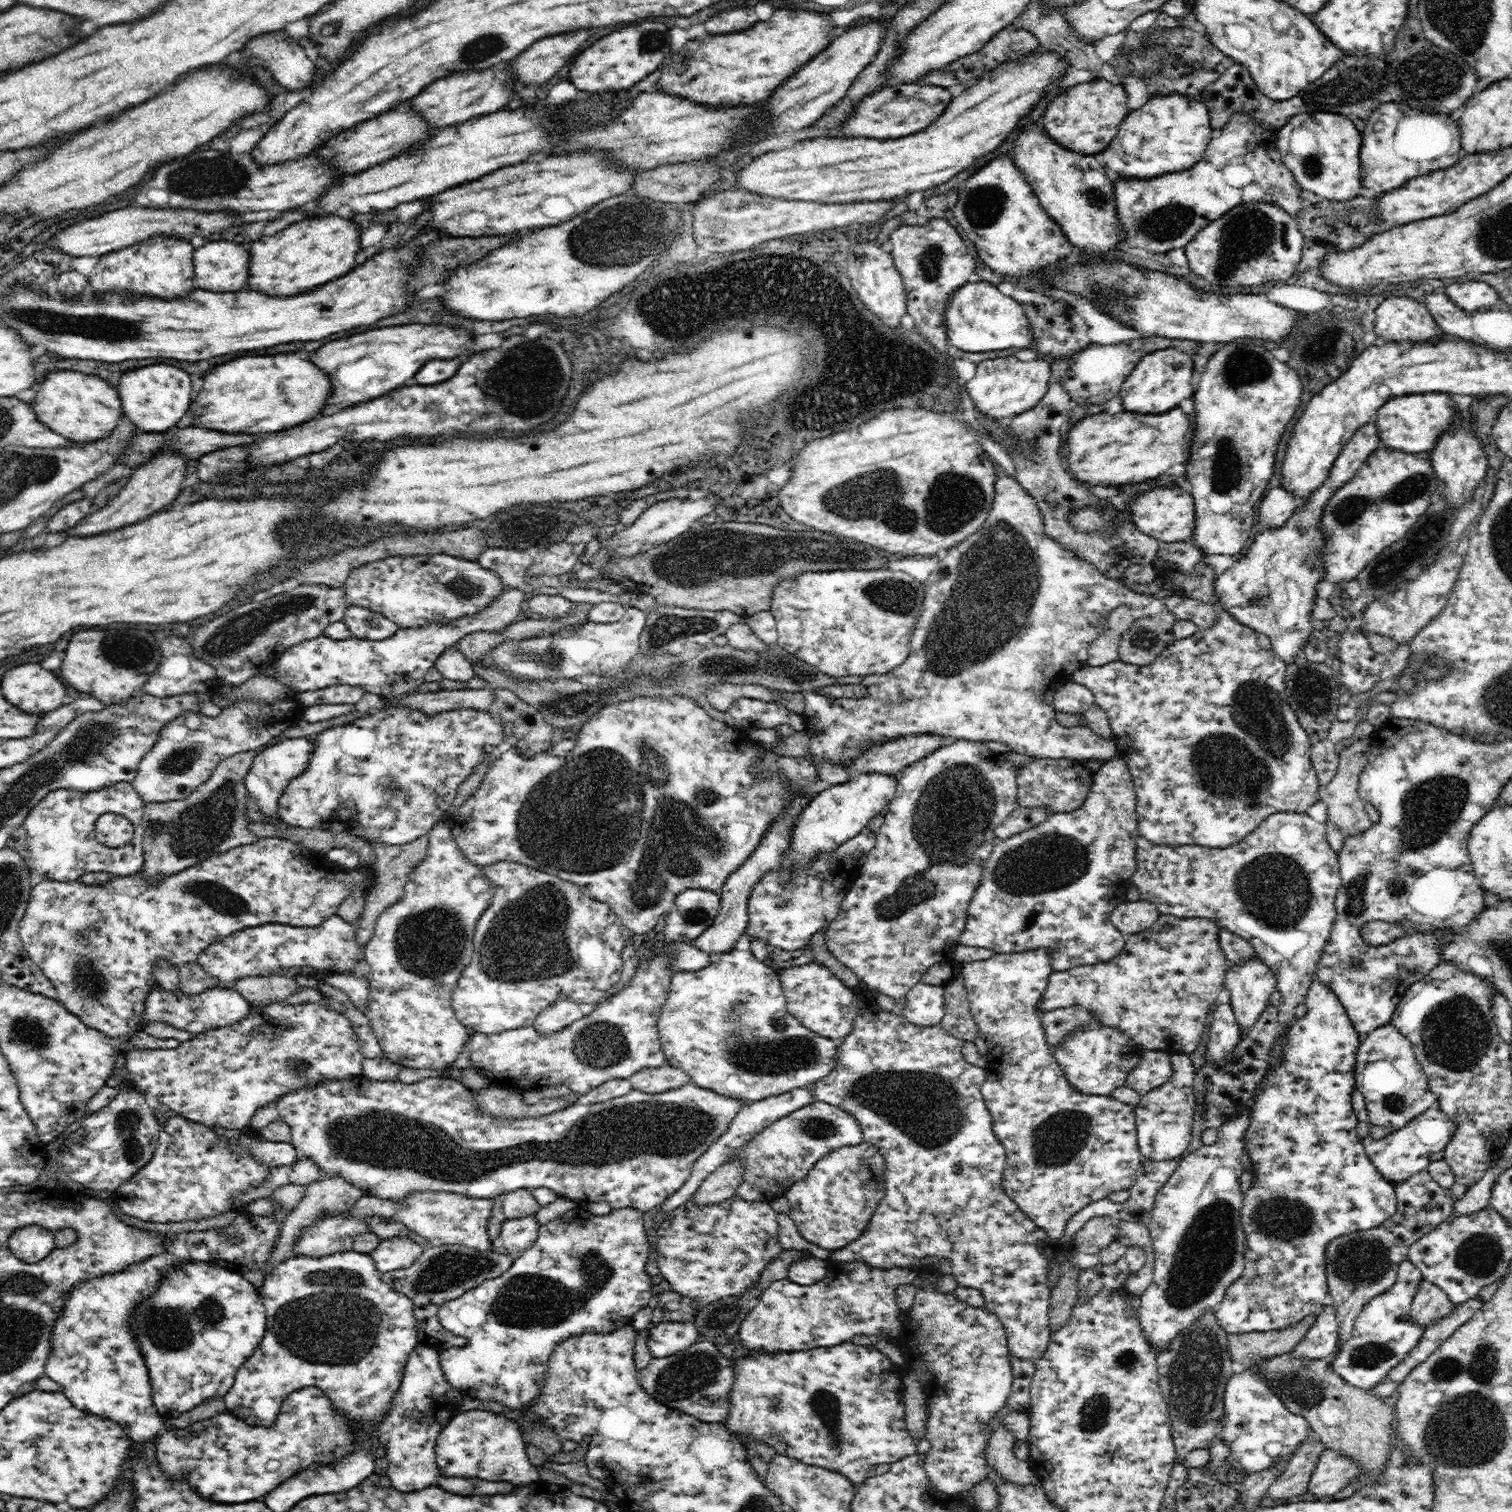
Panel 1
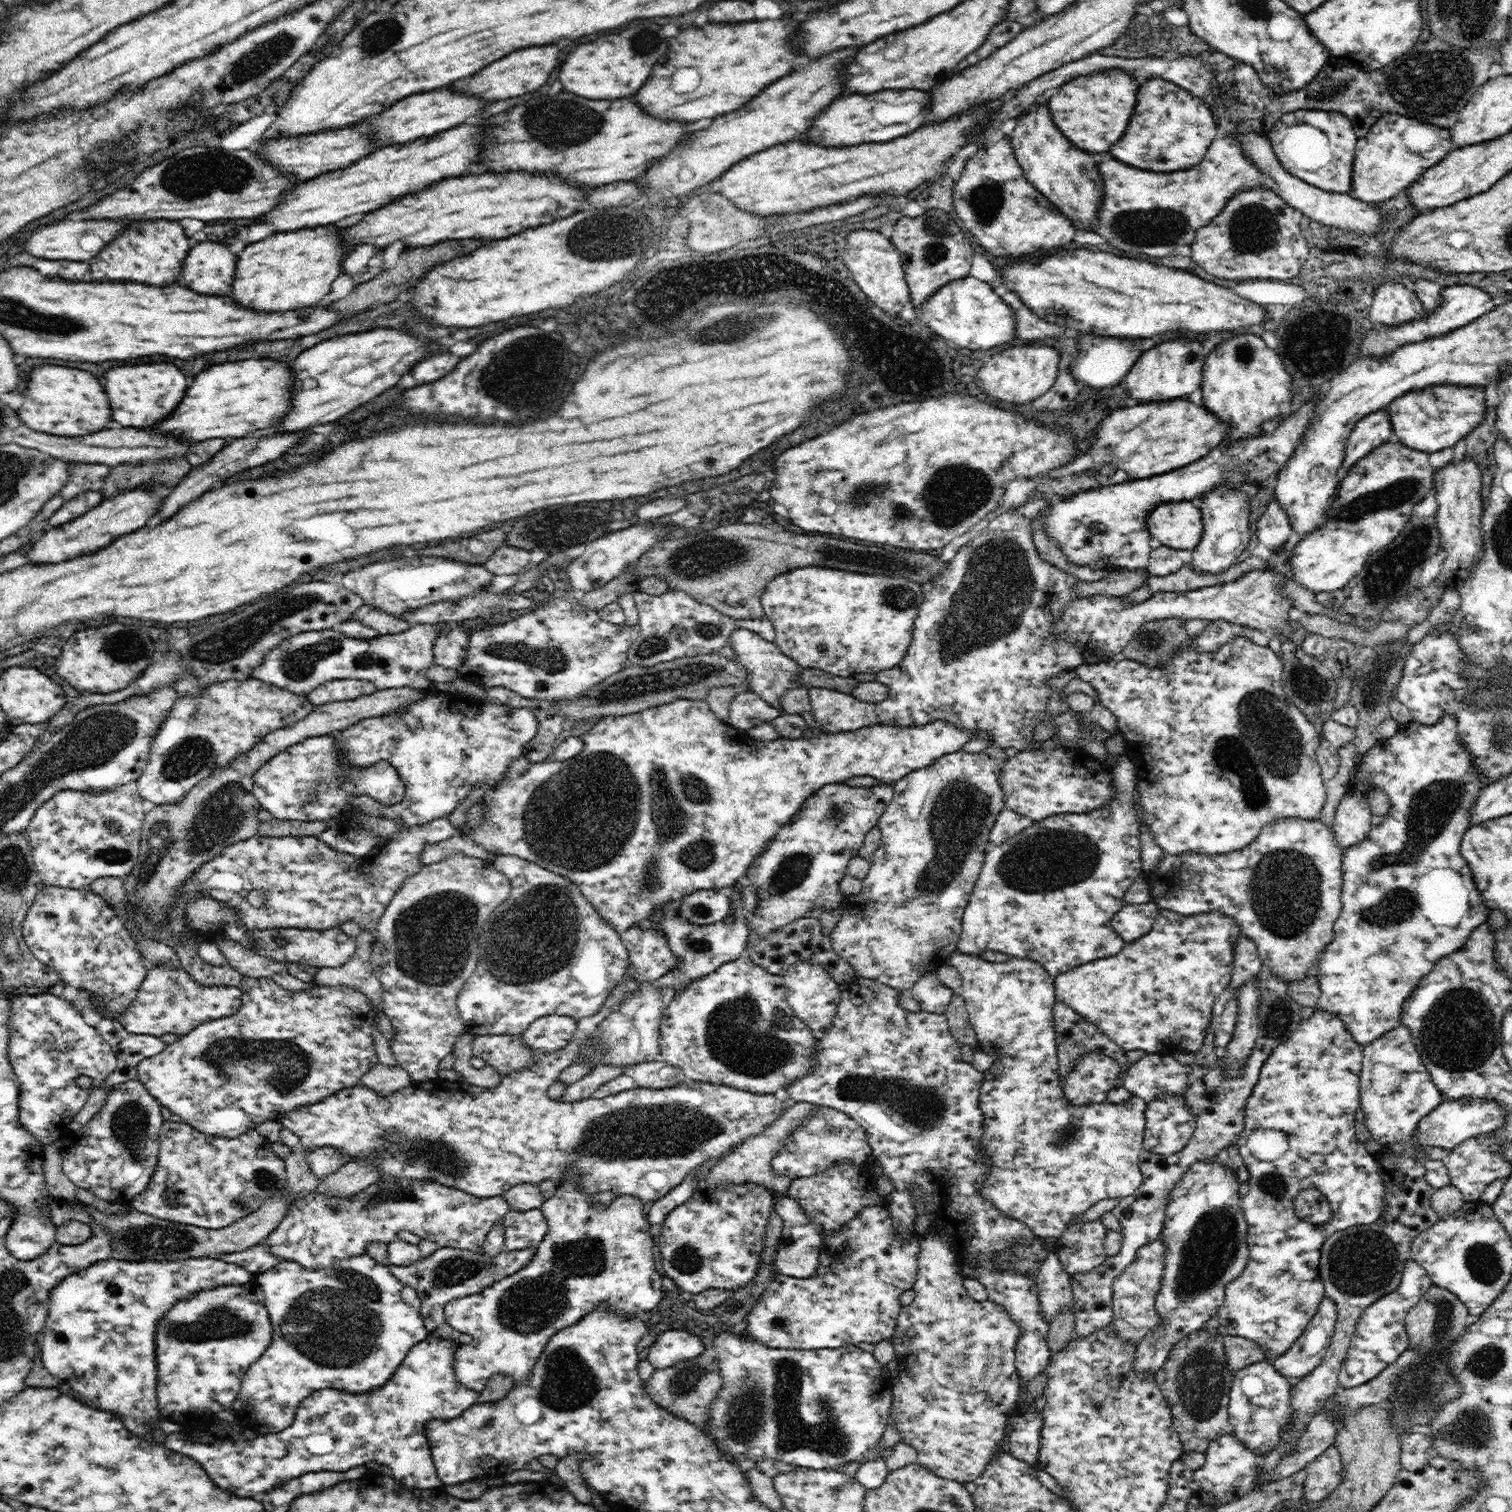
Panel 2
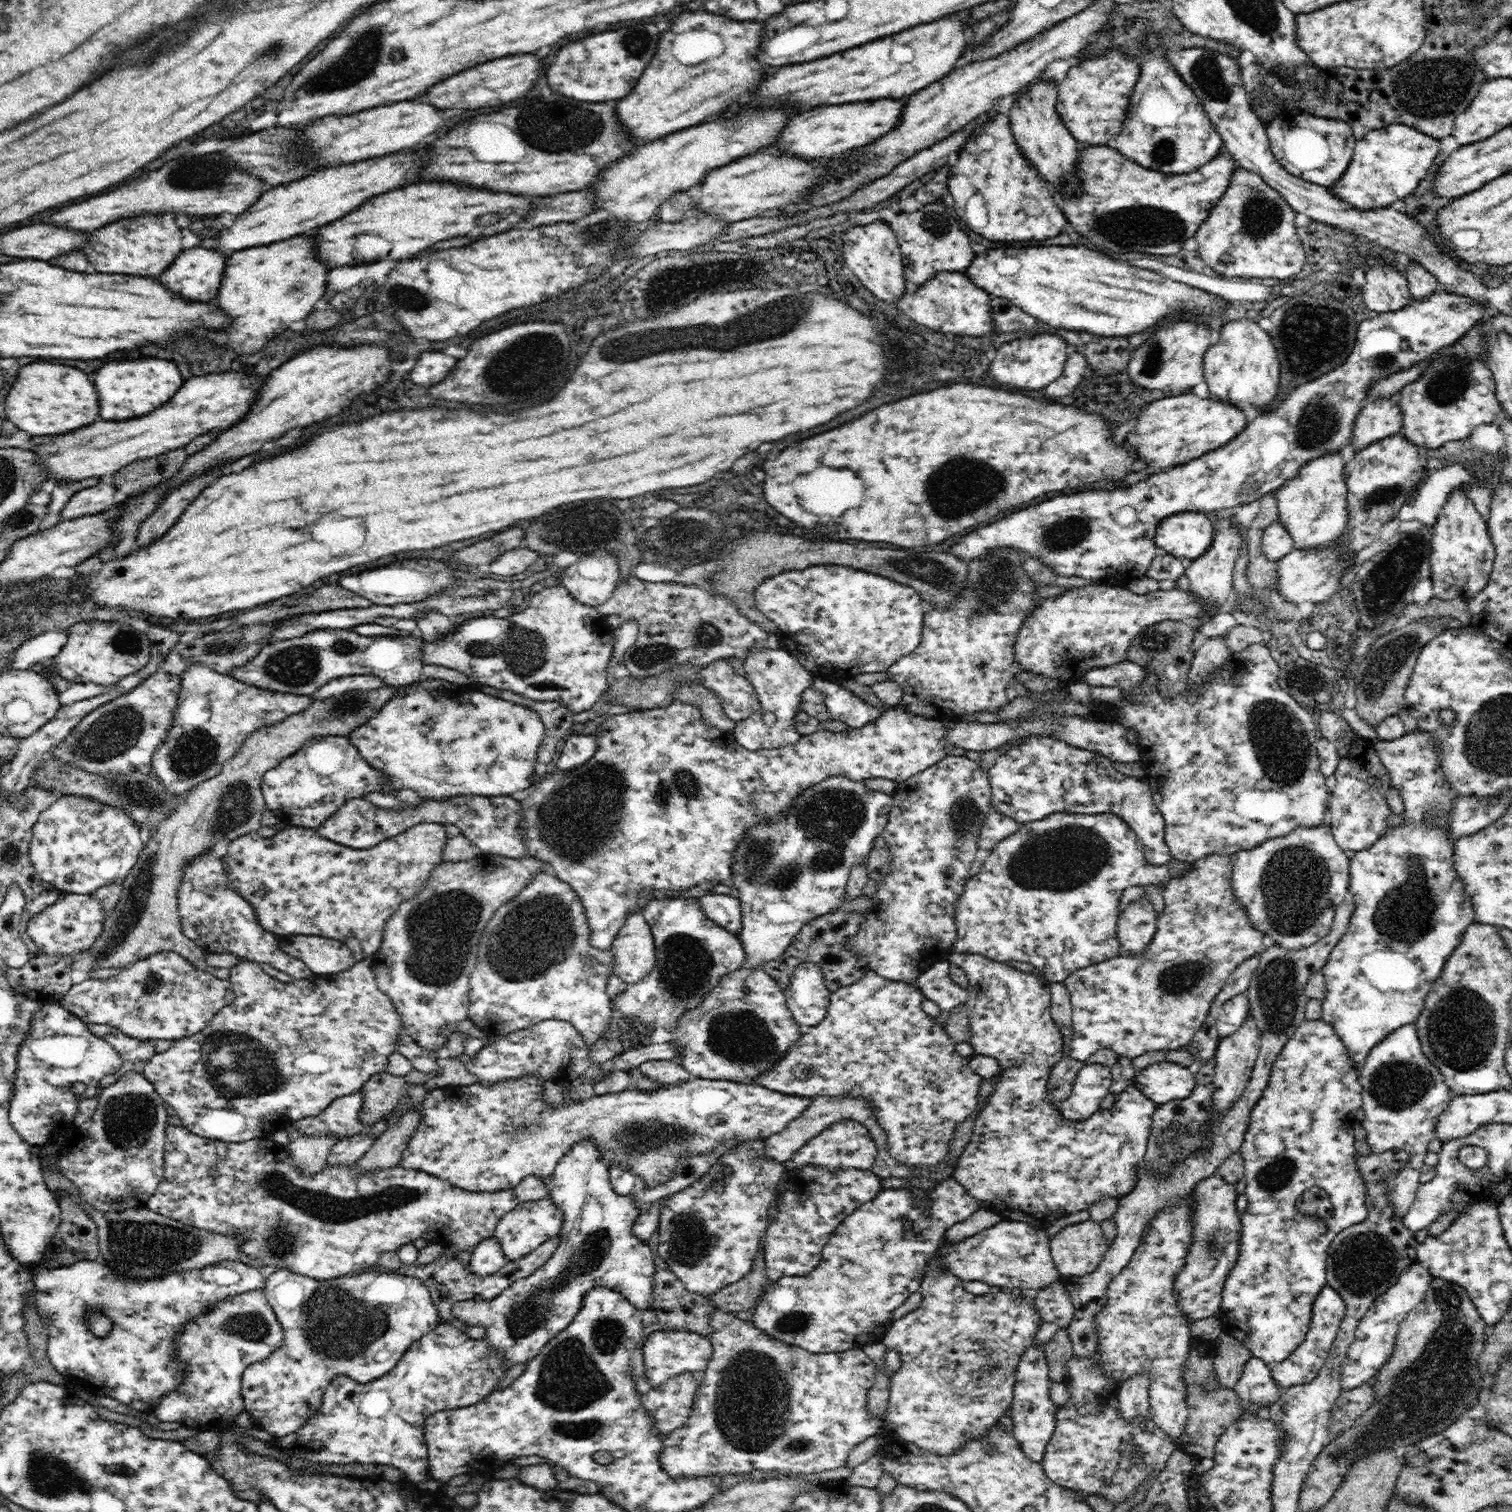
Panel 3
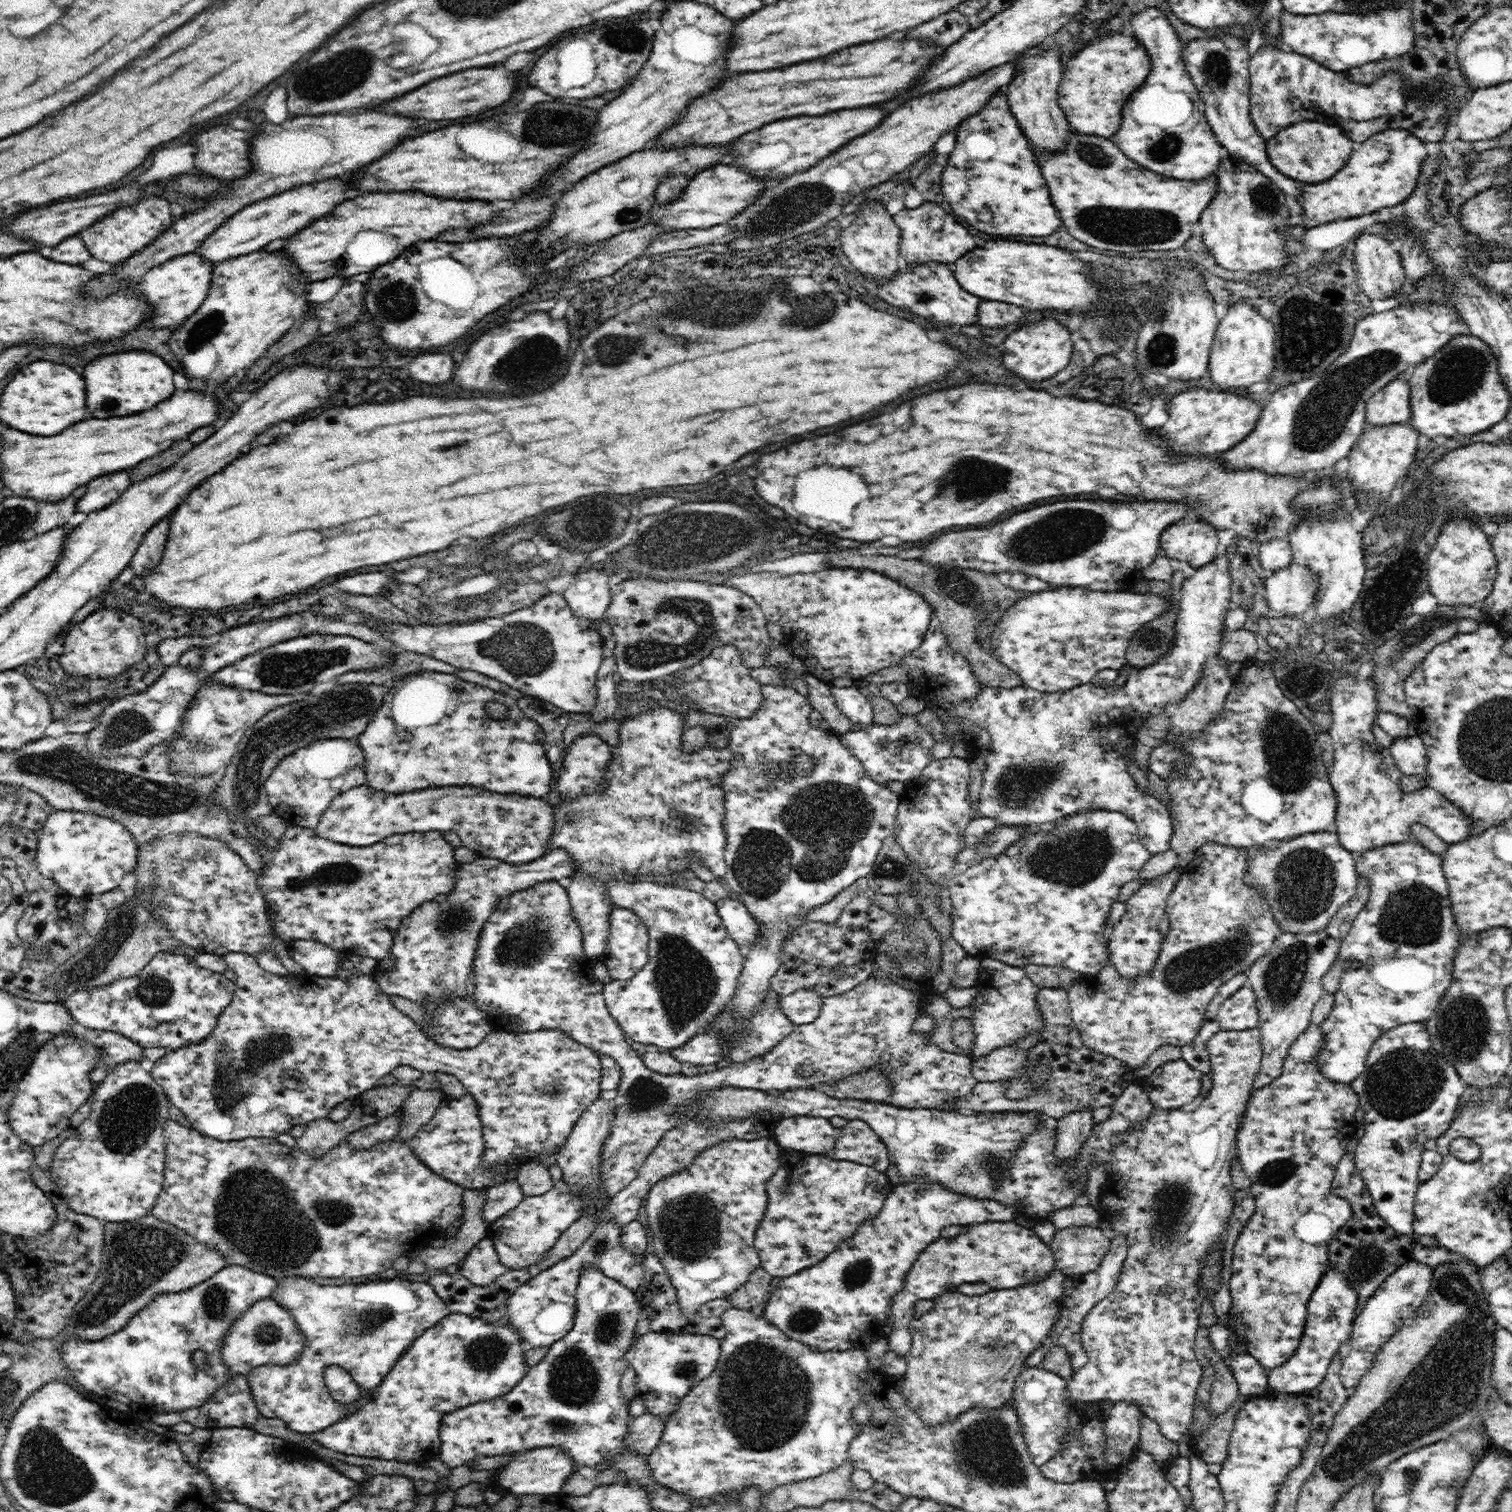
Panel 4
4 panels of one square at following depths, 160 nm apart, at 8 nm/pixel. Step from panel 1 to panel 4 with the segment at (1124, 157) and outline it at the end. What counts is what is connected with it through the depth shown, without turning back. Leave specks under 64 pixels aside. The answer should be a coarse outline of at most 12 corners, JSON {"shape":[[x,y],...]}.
{"shape":[[1162,9],[1131,16],[1152,68],[1120,150],[1176,180],[1217,171],[1222,145]]}

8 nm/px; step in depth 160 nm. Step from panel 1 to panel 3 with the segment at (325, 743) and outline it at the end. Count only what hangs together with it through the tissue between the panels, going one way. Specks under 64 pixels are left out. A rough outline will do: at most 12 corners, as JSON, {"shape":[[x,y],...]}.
{"shape":[[473,686],[399,688],[348,734],[384,809],[537,784],[541,716]]}

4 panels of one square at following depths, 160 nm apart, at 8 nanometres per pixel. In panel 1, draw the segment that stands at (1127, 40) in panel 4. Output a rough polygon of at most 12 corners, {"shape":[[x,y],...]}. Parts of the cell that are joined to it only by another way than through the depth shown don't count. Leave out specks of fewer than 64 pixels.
{"shape":[[1122,84],[1056,96],[1044,128],[1078,154],[1102,152],[1126,114]]}

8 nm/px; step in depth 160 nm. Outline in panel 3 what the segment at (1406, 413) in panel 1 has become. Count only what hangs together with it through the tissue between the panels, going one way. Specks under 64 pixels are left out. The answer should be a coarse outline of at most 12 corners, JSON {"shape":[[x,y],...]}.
{"shape":[[1440,355],[1397,395],[1422,450],[1503,410],[1485,361]]}

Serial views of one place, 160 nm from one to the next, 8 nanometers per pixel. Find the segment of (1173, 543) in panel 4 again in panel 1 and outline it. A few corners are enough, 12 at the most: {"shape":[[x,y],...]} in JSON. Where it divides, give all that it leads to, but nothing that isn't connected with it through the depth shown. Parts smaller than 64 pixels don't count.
{"shape":[[1180,485],[1134,494],[1136,529],[1161,544],[1192,540],[1192,495]]}

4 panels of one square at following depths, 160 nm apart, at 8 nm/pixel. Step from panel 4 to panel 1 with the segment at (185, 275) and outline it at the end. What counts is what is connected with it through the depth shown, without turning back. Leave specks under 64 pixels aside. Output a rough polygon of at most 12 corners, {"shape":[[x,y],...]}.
{"shape":[[208,242],[194,252],[194,286],[238,292],[248,250]]}

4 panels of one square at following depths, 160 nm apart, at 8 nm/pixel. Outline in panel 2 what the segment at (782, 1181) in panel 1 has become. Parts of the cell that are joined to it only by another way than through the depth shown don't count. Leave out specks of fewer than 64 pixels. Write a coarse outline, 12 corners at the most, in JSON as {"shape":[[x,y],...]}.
{"shape":[[832,1107],[784,1140],[772,1172],[794,1180],[846,1160],[860,1166],[866,1131]]}

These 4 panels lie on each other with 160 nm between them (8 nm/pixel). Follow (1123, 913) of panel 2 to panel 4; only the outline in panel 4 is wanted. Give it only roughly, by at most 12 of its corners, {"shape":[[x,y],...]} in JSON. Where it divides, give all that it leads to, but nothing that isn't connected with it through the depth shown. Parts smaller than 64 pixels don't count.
{"shape":[[1182,869],[1142,886],[1113,927],[1109,963],[1136,981],[1154,968],[1157,926]]}

